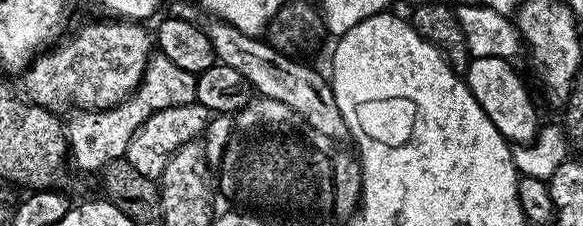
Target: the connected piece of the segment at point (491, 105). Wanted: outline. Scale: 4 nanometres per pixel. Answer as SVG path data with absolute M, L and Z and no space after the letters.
M497 56L494 58L473 57L464 70L464 81L471 93L474 94L475 100L486 111L487 117L490 118L495 128L504 135L506 140L514 144L528 143L538 133L540 121L538 122L538 114L532 98L513 66L514 64L511 61Z

